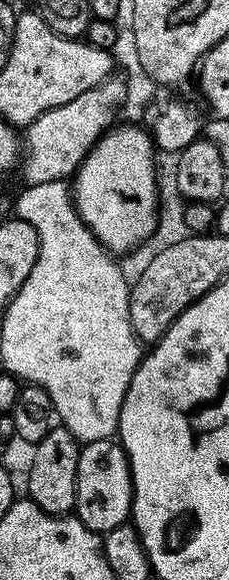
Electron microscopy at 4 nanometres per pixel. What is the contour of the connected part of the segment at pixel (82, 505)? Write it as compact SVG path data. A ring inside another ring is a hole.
M104 438L82 445L79 456L79 472L77 473L77 504L75 516L87 528L98 532L104 532L124 526L130 521L133 509L133 477L129 471L129 457L125 455L120 441Z

